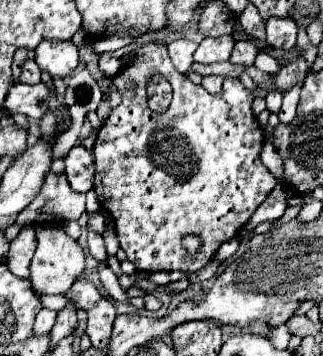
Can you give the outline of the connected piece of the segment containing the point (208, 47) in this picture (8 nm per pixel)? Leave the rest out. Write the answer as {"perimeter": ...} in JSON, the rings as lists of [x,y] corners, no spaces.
{"perimeter":[[[230,35],[224,37],[206,37],[198,49],[194,51],[194,61],[198,63],[218,63],[218,61],[228,61],[230,53],[234,47],[234,39]]]}

